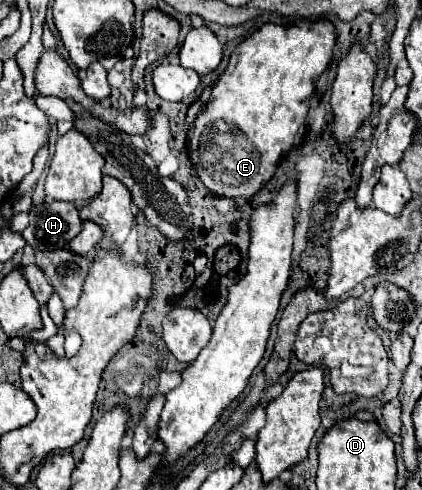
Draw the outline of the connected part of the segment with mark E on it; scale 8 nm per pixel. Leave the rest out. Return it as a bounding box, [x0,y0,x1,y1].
[190,19,336,196]

